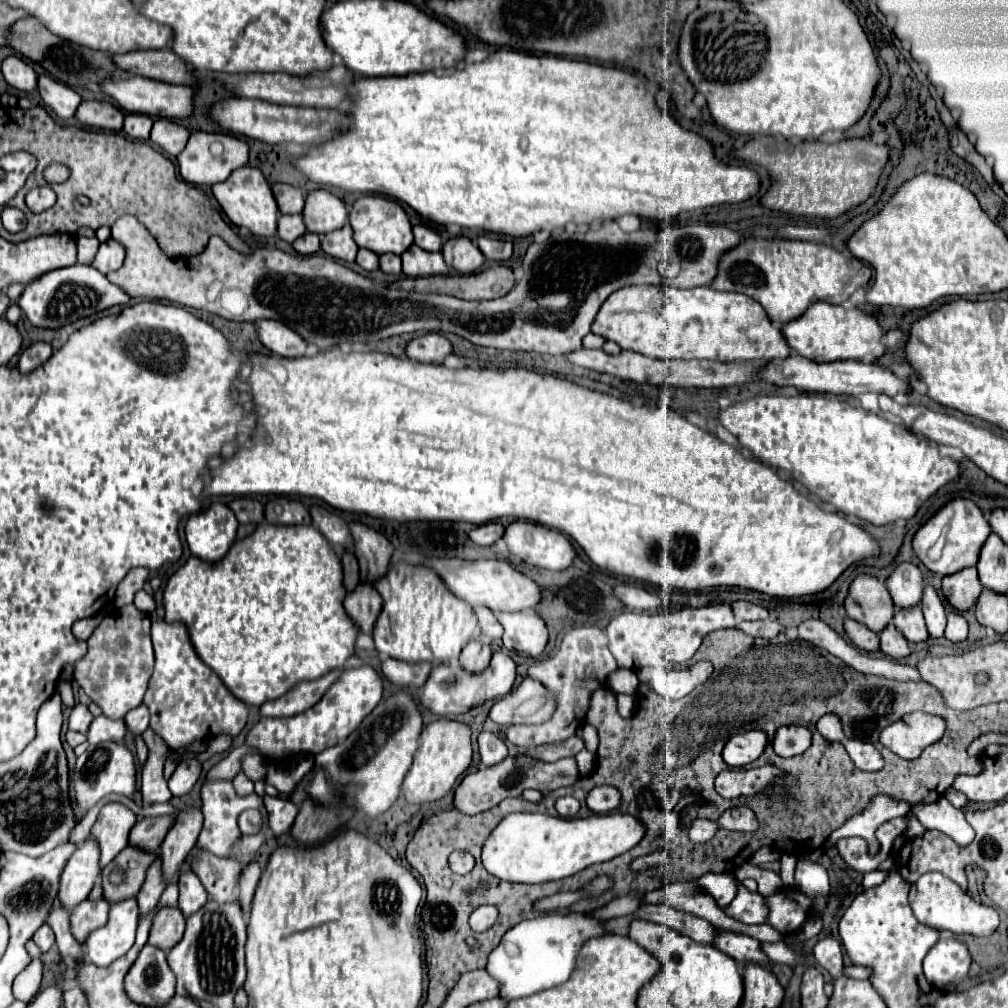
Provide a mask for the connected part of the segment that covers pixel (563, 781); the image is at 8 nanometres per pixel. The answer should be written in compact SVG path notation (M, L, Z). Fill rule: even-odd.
M518 753L514 759L506 757L504 761L492 767L478 769L466 775L456 789L454 805L466 815L476 815L476 813L492 809L496 803L500 803L506 797L520 797L524 789L536 789L542 793L550 793L552 789L572 785L576 779L578 779L578 769L576 769L574 757L566 757L554 763L544 763L544 761L536 761L534 757L526 757L524 753Z

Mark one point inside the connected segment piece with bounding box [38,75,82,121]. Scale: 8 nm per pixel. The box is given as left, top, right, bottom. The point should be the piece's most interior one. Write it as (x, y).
(63, 101)

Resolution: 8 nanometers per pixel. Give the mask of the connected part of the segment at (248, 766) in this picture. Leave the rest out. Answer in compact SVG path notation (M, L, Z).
M248 755L248 757L244 757L242 769L244 769L244 773L246 773L252 781L262 781L262 779L266 779L266 761L264 761L264 757L260 757L260 755Z

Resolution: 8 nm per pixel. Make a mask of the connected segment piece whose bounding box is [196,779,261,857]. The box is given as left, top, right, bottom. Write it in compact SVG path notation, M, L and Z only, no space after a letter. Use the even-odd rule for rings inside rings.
M206 781L202 785L202 813L204 813L204 827L200 831L198 837L198 847L200 849L212 849L212 853L216 857L228 857L230 855L230 847L236 843L236 839L240 837L240 829L236 825L236 819L240 815L240 811L244 811L250 807L259 808L261 806L261 797L252 793L246 797L236 797L232 783L230 781Z

